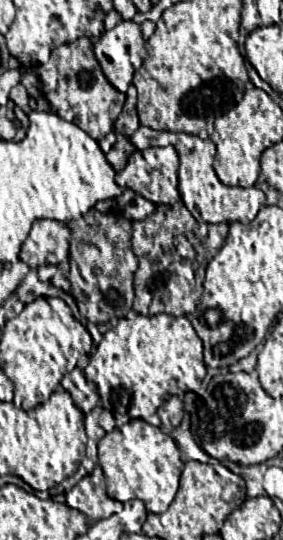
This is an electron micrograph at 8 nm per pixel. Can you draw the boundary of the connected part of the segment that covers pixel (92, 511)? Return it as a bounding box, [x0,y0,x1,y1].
[66,466,122,524]

